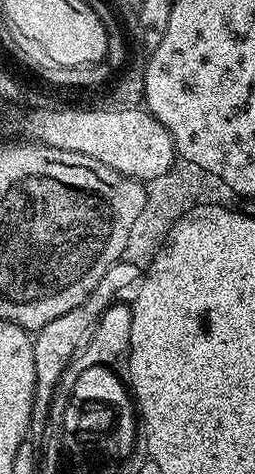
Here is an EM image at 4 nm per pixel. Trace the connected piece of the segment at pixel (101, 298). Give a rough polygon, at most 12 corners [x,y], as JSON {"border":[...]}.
{"border":[[119,261],[76,309],[33,332],[36,389],[28,432],[38,441],[60,375],[102,314],[140,279]]}

